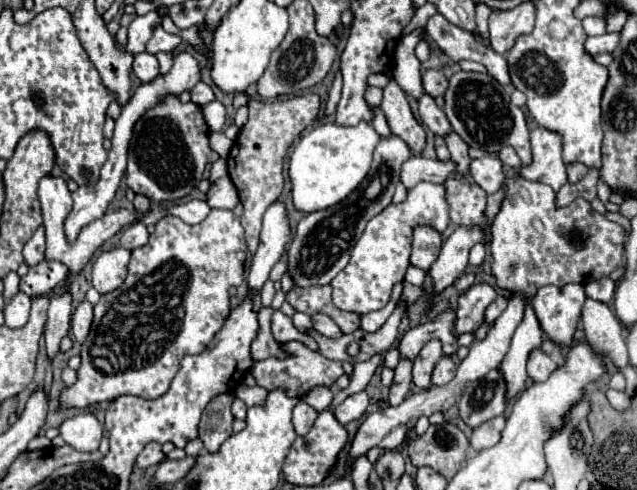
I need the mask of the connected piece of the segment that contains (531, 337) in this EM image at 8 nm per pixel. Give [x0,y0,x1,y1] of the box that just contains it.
[499,301,543,399]

